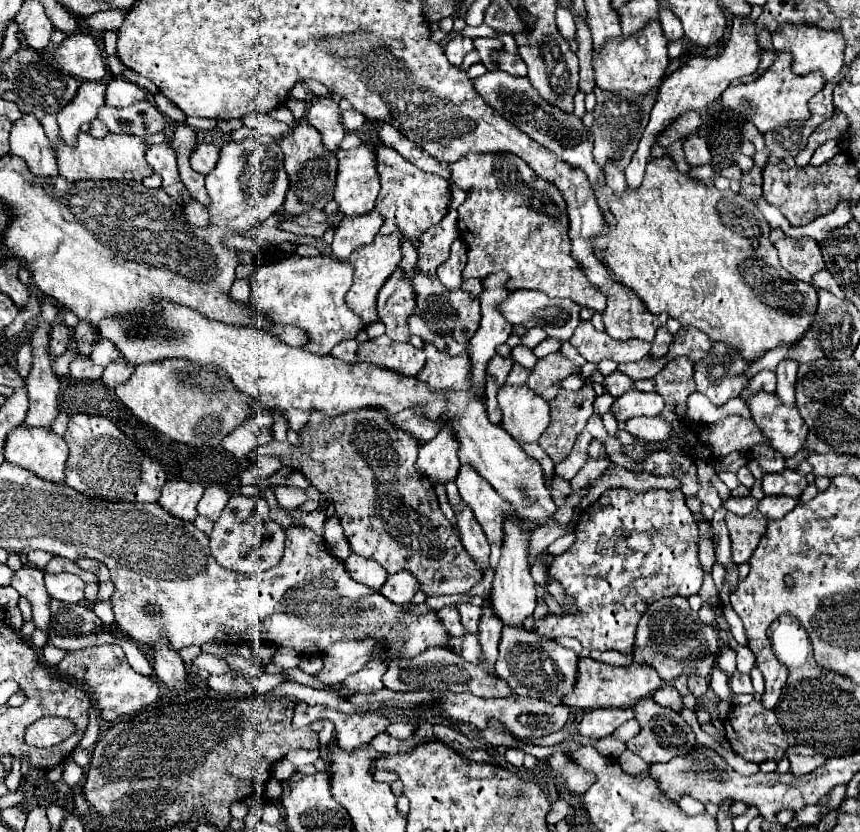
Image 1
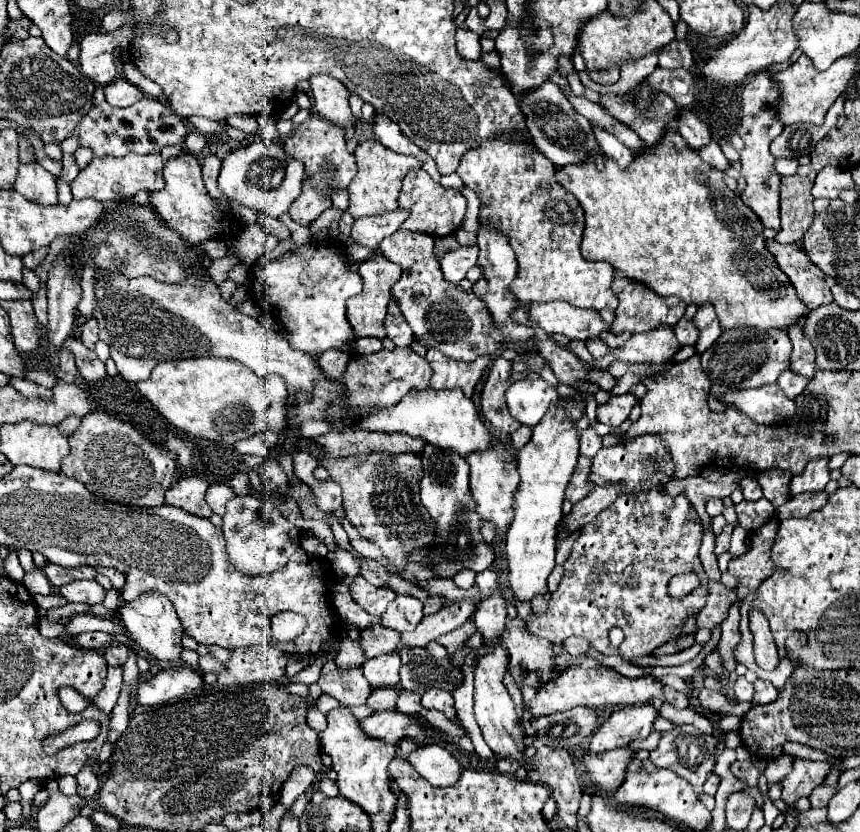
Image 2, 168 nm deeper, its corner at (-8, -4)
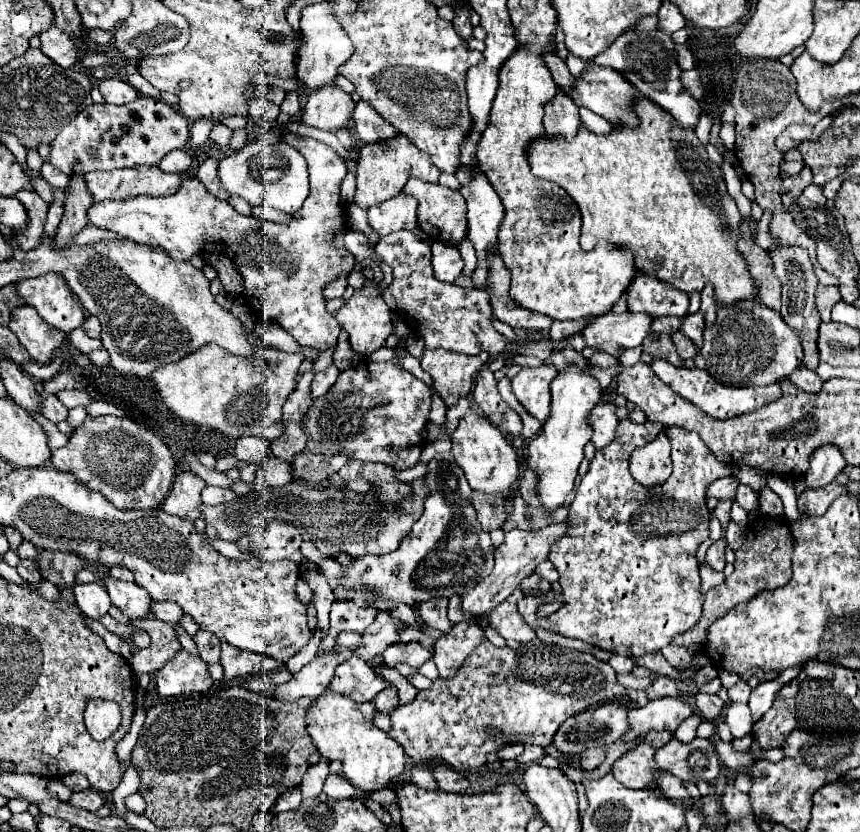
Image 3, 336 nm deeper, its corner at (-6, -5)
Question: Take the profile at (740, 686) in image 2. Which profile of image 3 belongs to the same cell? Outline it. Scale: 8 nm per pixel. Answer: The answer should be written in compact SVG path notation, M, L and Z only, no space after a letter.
M739 680L733 688L729 688L729 700L731 702L747 702L751 694L751 686L745 680Z

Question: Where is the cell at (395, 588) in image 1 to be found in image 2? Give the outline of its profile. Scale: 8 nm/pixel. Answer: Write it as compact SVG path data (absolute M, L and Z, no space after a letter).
M397 595L381 621L395 631L411 631L423 619L423 603L411 595Z

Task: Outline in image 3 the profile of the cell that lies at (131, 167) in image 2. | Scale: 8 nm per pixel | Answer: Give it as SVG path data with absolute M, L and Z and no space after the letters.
M135 166L109 172L87 172L85 182L95 202L125 200L131 196L175 194L189 172L163 172L159 166Z

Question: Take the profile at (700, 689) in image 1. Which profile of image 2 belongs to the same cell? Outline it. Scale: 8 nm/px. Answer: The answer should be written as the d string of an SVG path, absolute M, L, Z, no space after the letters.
M701 689L701 693L697 695L699 703L709 709L709 711L719 711L723 715L731 713L731 703L729 699L721 693L721 691L711 691L711 689Z

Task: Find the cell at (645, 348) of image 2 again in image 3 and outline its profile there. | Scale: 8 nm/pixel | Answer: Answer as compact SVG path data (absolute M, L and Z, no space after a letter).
M673 332L673 344L677 346L677 352L679 352L679 356L683 358L683 360L689 360L689 358L695 358L697 354L699 354L699 348L685 336L685 334L681 334L681 332Z

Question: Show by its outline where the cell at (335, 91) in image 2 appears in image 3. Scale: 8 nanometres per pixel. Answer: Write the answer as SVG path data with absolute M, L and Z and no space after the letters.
M319 2L305 6L301 10L301 32L303 32L303 44L297 52L297 80L305 82L313 90L323 86L333 86L337 68L343 62L347 62L353 54L353 44L347 38L343 26L339 26L335 12L331 12L331 4Z

